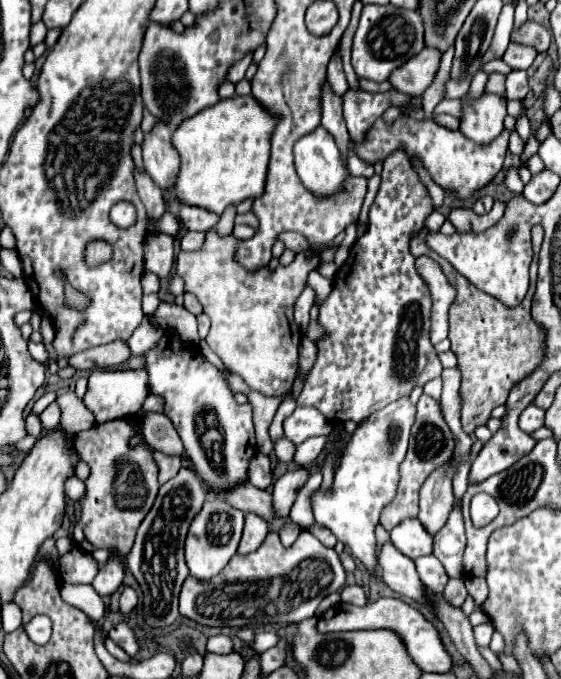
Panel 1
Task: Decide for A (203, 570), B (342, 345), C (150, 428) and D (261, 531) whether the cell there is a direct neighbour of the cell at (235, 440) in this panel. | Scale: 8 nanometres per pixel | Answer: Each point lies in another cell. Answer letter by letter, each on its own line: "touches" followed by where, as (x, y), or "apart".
A: touches (216, 500)
B: apart
C: touches (178, 433)
D: apart

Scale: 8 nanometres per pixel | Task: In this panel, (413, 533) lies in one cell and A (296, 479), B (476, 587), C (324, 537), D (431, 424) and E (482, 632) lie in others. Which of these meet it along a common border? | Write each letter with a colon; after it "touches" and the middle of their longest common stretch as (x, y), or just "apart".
A: apart
B: apart
C: apart
D: touches (402, 522)
E: apart

